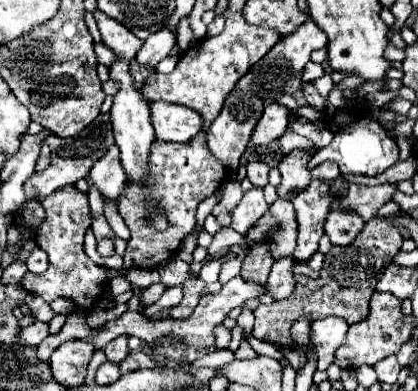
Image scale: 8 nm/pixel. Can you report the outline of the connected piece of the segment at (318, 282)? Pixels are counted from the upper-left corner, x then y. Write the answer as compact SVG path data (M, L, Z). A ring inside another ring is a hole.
M390 217L370 219L350 245L334 245L326 253L318 279L296 275L296 289L288 299L274 301L272 305L260 305L254 311L254 337L292 347L290 325L294 323L294 319L298 319L298 315L310 315L312 321L336 315L346 319L350 325L358 323L368 313L368 301L374 293L374 283L378 281L382 267L388 267L392 263L392 257L400 251L400 245L402 235Z

